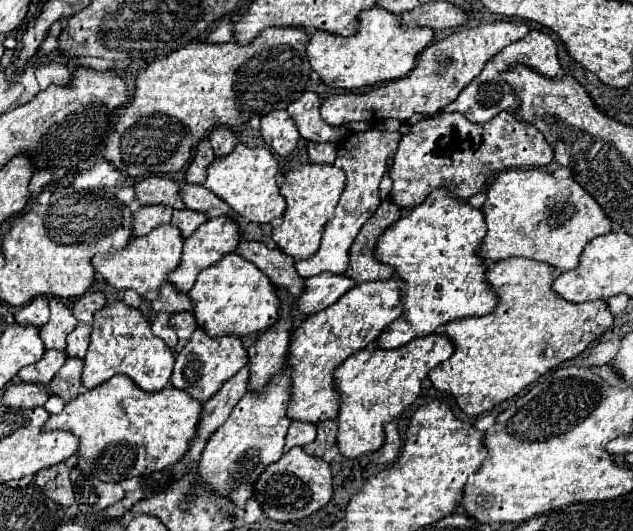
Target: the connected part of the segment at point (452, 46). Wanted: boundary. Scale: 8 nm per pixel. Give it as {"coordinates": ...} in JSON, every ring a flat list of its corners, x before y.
{"coordinates":[[494,21,488,25,480,25,474,29,456,31,450,37,432,43,426,47,418,59,414,69,400,79,382,83,380,87,370,89,368,93,334,93,320,105,320,115,330,125,346,125,352,121,368,121,382,123,386,119,408,121,414,113,434,115,436,111,450,105,456,95,484,69,484,65,506,45,526,37,530,29,522,23,512,21]]}

